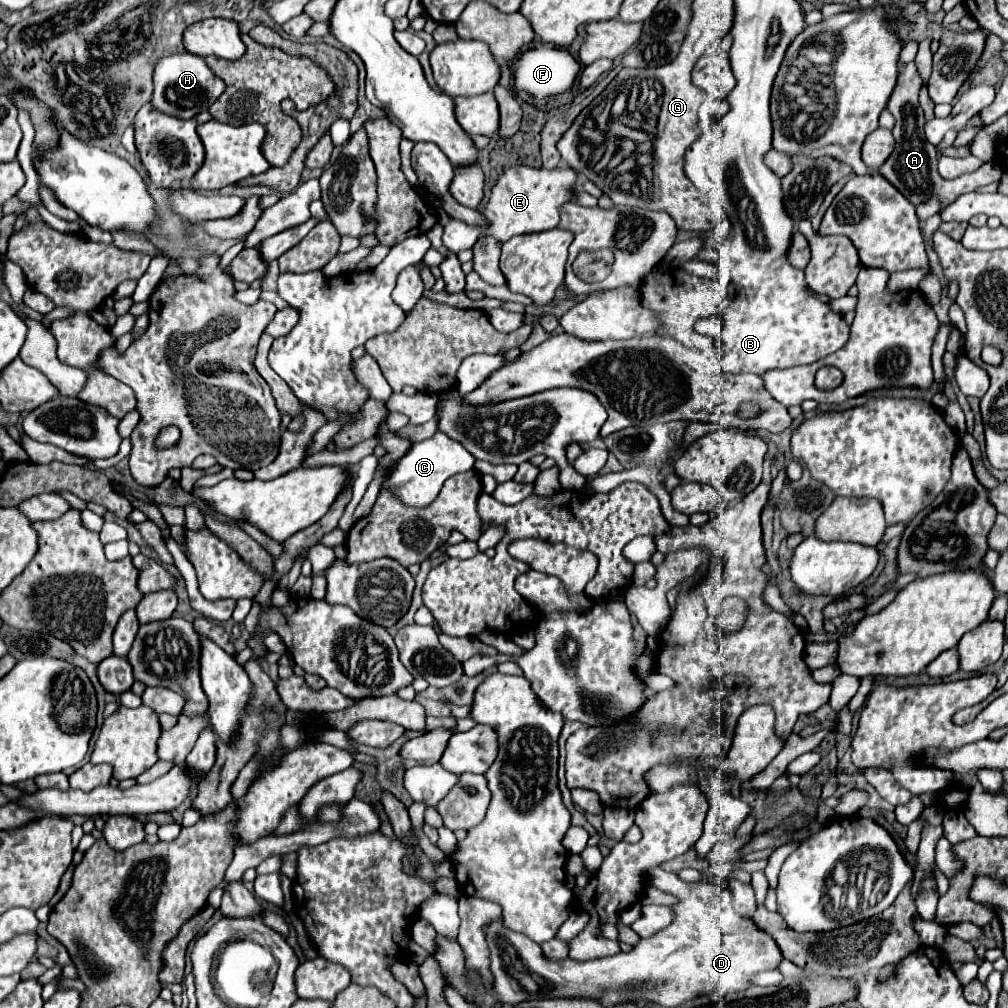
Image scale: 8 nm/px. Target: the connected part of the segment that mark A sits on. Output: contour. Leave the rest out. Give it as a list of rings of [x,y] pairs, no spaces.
[[[914,62],[902,66],[900,64],[900,76],[898,76],[898,84],[890,96],[888,102],[888,110],[892,112],[892,116],[896,118],[896,126],[892,128],[892,134],[896,138],[896,148],[890,154],[890,160],[886,160],[886,164],[882,164],[882,168],[878,170],[898,192],[902,192],[914,206],[918,206],[920,202],[928,200],[930,196],[938,194],[942,200],[942,206],[954,202],[958,196],[966,194],[966,192],[974,192],[978,186],[986,186],[992,182],[998,182],[1002,176],[1002,170],[992,164],[986,162],[982,168],[978,168],[972,174],[962,174],[954,180],[944,180],[938,174],[938,150],[924,138],[924,112],[918,104],[918,90],[922,86],[922,80]]]

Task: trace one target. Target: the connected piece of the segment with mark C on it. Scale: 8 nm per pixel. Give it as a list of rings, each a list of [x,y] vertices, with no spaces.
[[[436,432],[430,440],[412,444],[412,448],[388,470],[382,488],[392,492],[398,500],[402,500],[404,506],[426,508],[430,506],[430,502],[436,500],[446,478],[458,472],[472,470],[472,466],[474,466],[474,456],[470,456],[470,452],[462,448],[462,444],[450,440],[448,436],[442,436],[442,432]]]

